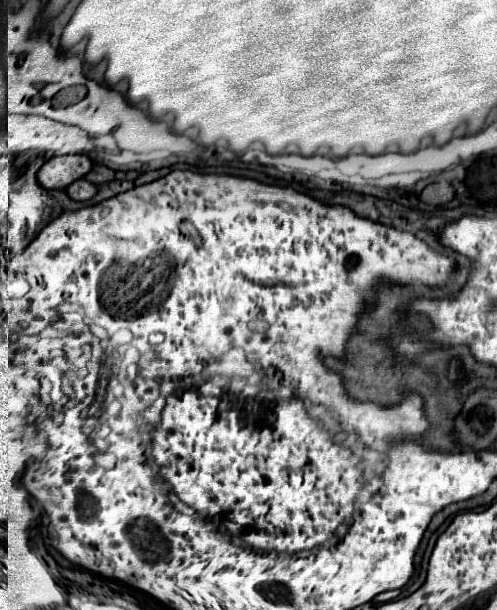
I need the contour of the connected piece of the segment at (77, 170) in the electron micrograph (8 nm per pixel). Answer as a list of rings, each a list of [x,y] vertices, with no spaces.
[[[63,155],[49,159],[37,173],[37,181],[45,189],[67,189],[73,181],[85,177],[93,163],[87,155]]]

